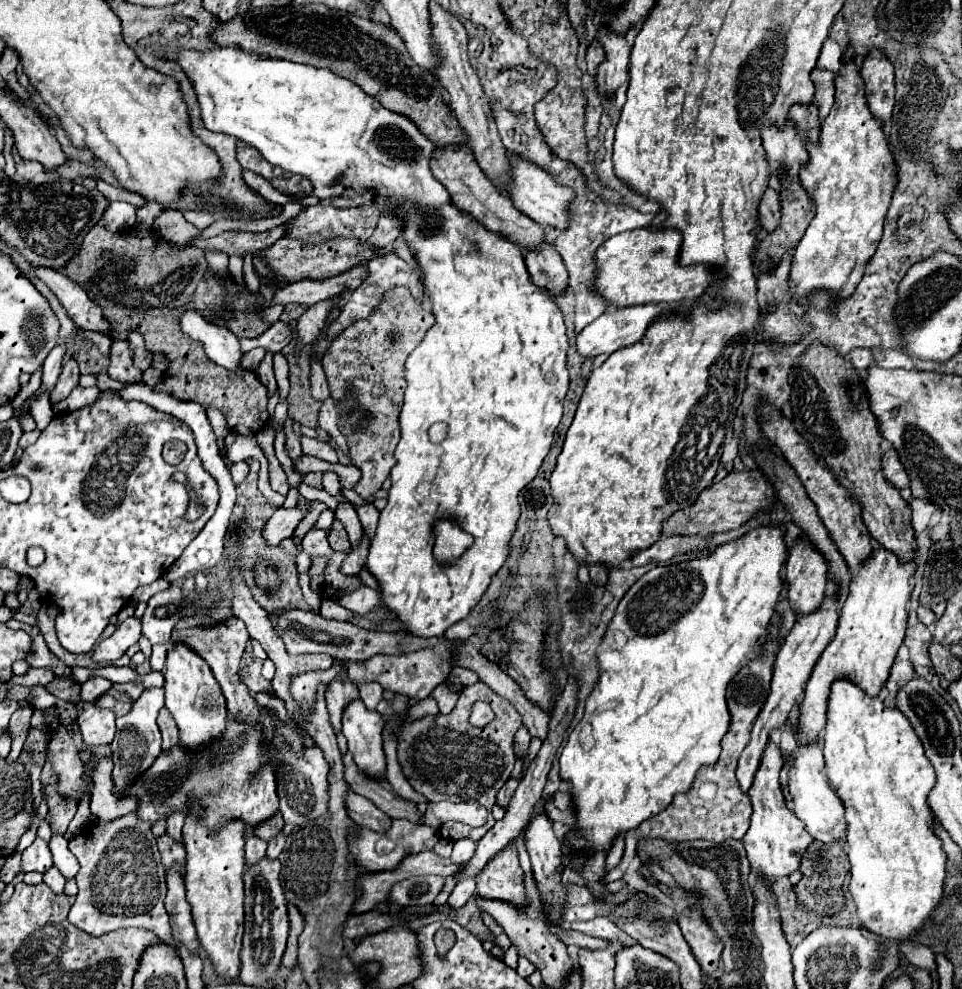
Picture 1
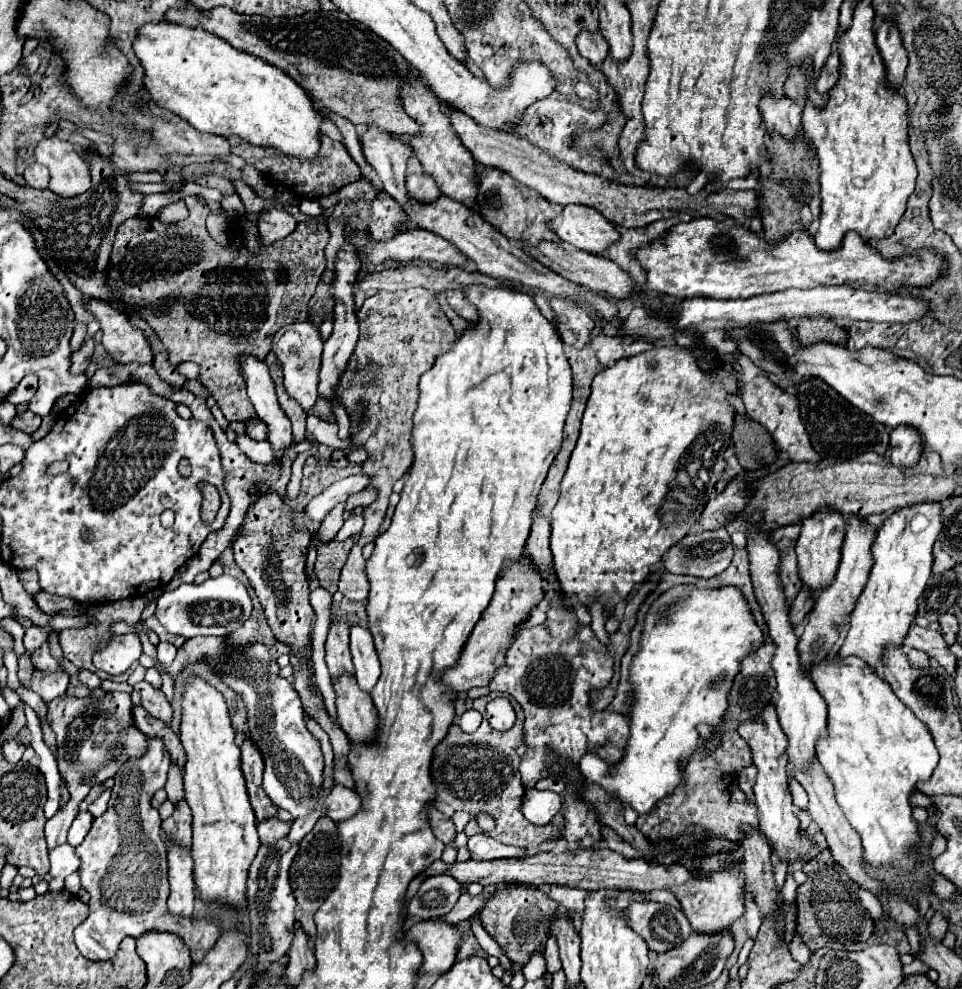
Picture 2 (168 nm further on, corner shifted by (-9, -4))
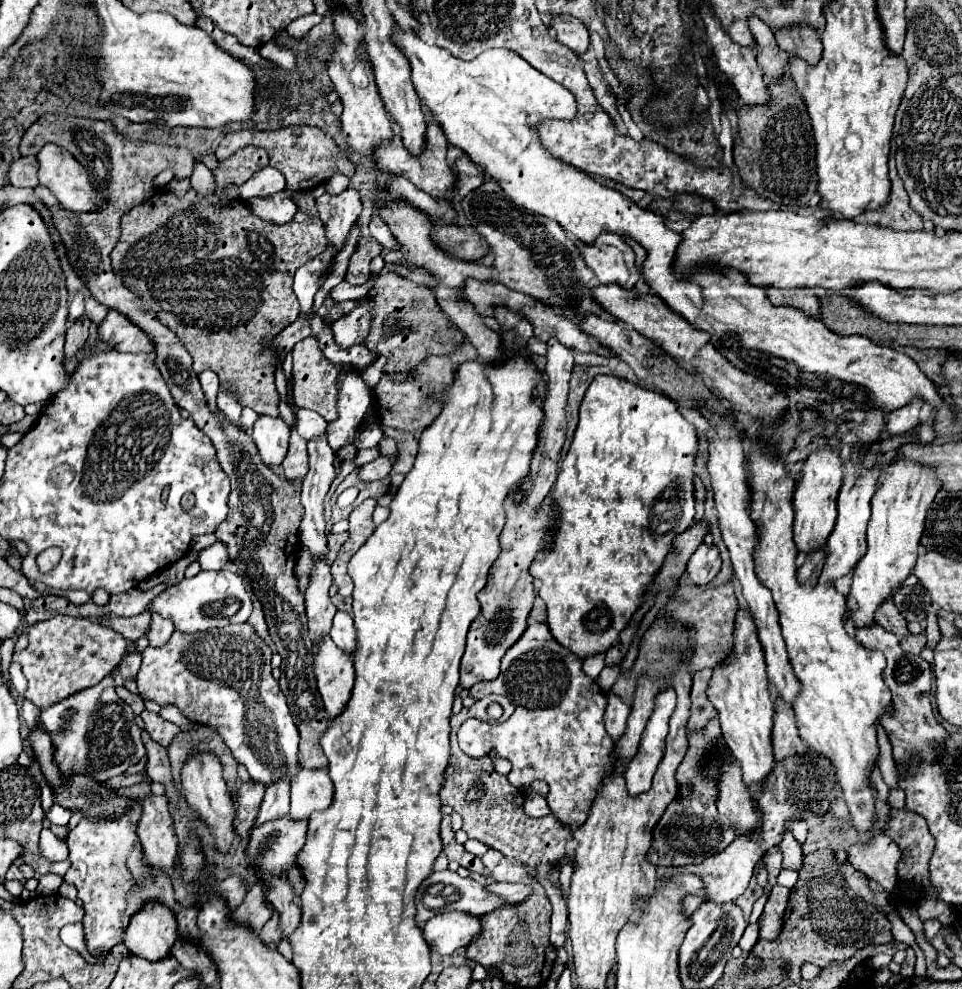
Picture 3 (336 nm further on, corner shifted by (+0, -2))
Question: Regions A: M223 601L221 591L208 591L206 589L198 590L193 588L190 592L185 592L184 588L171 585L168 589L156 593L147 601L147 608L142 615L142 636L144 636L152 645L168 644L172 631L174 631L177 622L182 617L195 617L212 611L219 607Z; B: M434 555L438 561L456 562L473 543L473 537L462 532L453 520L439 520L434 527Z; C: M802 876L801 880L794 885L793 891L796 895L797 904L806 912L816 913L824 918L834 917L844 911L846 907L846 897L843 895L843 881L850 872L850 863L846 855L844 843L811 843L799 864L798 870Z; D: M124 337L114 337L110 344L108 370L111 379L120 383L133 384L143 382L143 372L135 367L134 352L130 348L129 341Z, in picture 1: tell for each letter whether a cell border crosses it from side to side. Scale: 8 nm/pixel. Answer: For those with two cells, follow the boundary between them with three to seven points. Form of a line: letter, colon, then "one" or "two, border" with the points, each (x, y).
A: one
B: one
C: one
D: one

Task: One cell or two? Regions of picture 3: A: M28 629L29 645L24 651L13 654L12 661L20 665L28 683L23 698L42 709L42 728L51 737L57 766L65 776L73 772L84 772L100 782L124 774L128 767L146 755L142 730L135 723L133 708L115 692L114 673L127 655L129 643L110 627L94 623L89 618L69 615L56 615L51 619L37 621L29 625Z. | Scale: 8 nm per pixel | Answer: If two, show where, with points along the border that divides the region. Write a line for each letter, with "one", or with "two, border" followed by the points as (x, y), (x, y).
A: two, border (118, 666), (89, 688), (74, 692), (62, 700), (46, 706), (42, 710)

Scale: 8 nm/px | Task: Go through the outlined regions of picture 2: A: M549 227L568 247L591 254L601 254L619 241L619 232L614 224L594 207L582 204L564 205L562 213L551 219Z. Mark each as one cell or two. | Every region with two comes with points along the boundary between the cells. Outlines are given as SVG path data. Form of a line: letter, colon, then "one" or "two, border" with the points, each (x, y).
A: one

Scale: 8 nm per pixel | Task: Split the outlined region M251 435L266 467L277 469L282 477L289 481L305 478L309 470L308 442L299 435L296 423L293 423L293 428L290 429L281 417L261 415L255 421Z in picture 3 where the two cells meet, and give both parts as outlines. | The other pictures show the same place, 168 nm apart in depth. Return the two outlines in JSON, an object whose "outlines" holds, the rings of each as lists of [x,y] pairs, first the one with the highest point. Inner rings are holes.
{"outlines":[[[[261,415],[255,421],[251,435],[266,467],[279,470],[289,449],[289,425],[281,417]]],[[[297,424],[290,429],[290,444],[285,460],[281,462],[278,472],[289,481],[305,478],[308,473],[308,442],[297,431]]]]}

